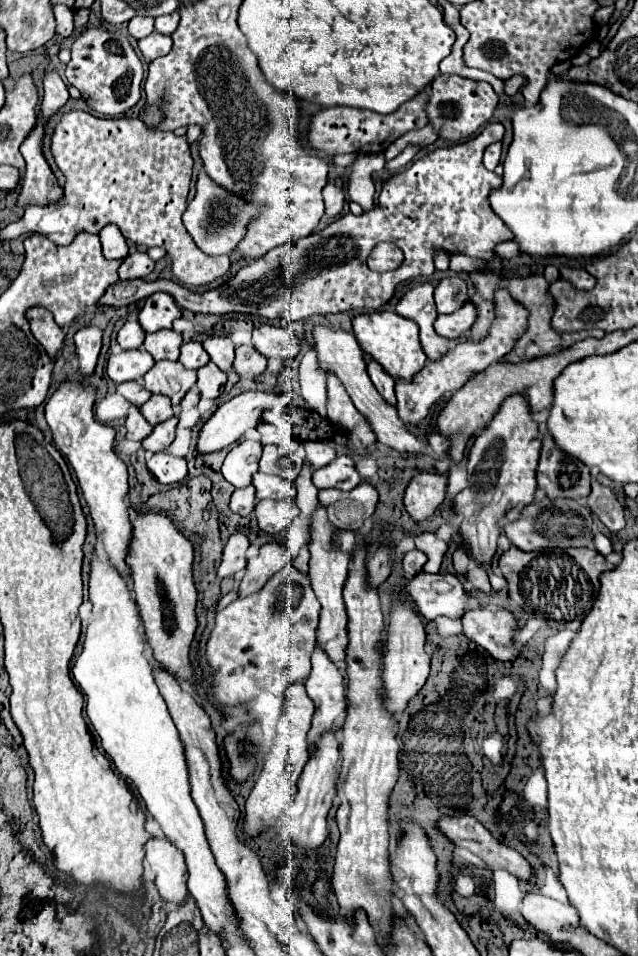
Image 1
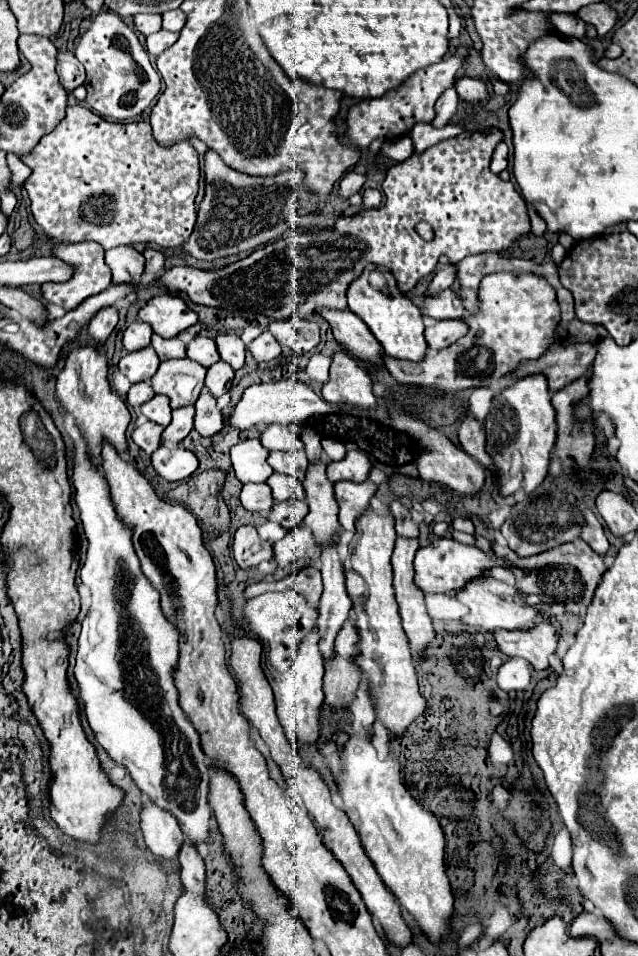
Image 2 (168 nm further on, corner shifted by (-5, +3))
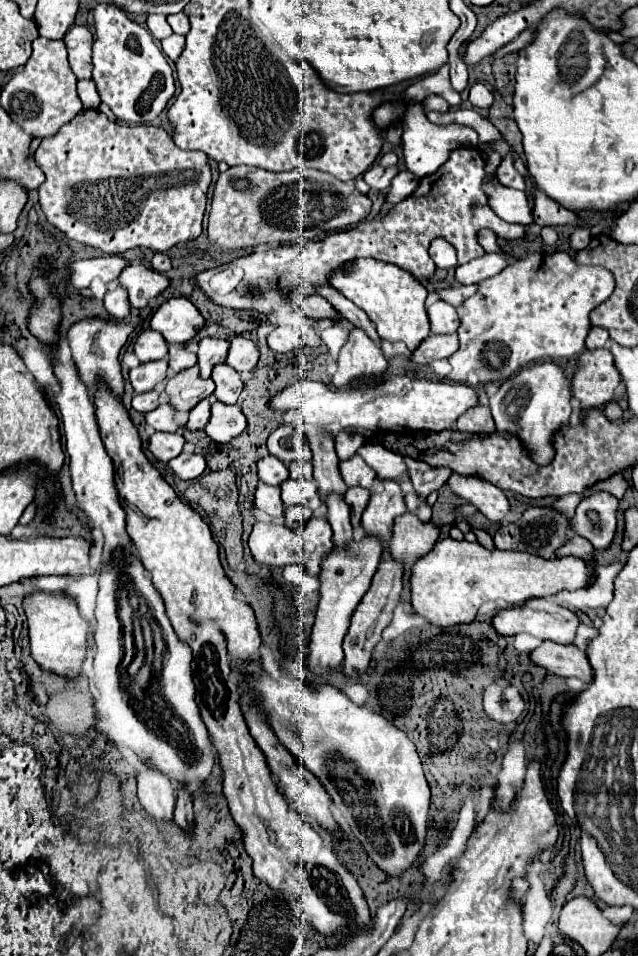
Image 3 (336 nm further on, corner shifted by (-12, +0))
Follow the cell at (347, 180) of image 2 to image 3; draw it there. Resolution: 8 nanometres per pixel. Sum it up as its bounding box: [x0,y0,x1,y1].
[364,165,398,189]

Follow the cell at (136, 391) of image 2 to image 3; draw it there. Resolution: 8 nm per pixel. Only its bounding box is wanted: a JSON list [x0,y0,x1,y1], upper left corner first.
[132,389,160,413]

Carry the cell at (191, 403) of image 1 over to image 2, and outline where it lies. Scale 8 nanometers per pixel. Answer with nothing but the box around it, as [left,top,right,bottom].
[195,388,223,436]

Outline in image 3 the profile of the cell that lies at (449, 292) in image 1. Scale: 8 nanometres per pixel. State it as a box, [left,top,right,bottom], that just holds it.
[428,301,458,335]

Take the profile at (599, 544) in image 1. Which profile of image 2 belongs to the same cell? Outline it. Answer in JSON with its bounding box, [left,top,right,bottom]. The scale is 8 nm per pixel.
[581,509,609,556]

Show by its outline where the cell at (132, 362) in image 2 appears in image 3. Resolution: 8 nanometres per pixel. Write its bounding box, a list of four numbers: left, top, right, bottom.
[130,359,168,393]

